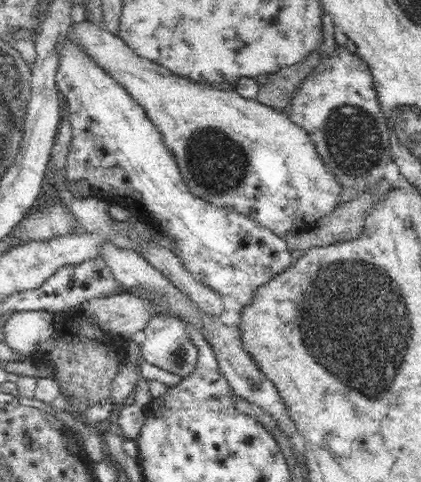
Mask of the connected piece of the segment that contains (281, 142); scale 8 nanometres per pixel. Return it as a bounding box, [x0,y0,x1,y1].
[71,21,341,239]

